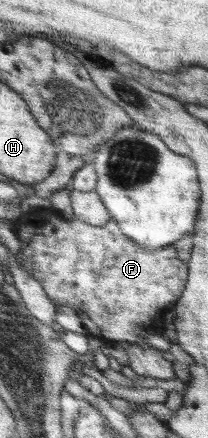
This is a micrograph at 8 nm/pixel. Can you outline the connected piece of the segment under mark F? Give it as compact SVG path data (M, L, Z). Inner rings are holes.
M49 211L46 215L36 215L36 213L22 215L17 236L21 253L18 265L21 267L22 260L31 263L31 267L26 271L39 280L54 305L56 302L58 305L70 307L92 336L130 342L131 348L127 350L130 369L139 376L164 380L176 378L172 363L165 360L145 338L148 334L157 335L162 332L159 326L165 321L163 313L166 307L173 306L187 284L189 267L185 261L178 259L174 246L158 249L143 248L121 232L116 220L111 219L102 226L96 226L75 218L64 220L56 213L51 215Z

